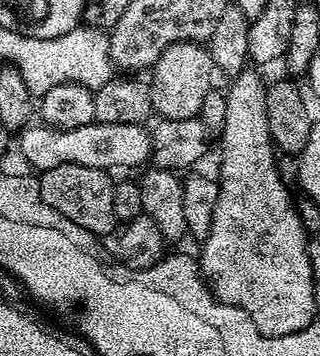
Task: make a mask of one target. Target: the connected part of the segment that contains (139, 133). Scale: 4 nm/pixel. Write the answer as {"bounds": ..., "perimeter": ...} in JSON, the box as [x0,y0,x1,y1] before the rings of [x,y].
{"bounds":[17,120,152,171],"perimeter":[[[96,120],[85,127],[76,129],[56,129],[46,123],[32,123],[22,130],[17,137],[17,149],[19,153],[35,168],[35,171],[61,167],[65,163],[77,163],[81,167],[93,167],[94,169],[135,169],[138,165],[146,166],[152,160],[152,134],[142,124],[111,123]]]}

